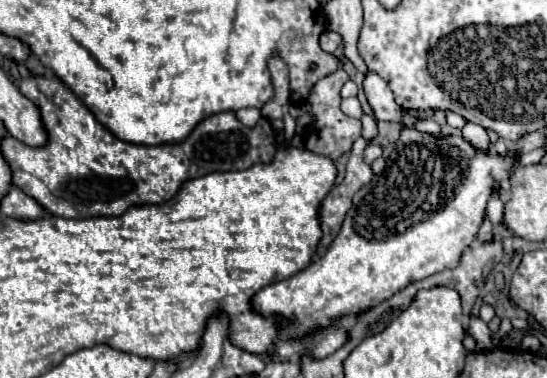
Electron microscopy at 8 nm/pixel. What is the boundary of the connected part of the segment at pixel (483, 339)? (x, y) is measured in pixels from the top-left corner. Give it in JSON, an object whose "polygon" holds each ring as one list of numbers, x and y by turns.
{"polygon":[[470,315,468,331,470,331,470,335,472,335,472,337,478,341,478,351,488,351,488,349,492,349,492,343,490,343,492,333,490,333,488,325,486,325,486,323,484,323,480,317]]}

